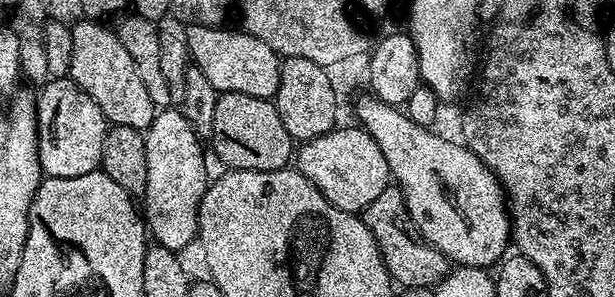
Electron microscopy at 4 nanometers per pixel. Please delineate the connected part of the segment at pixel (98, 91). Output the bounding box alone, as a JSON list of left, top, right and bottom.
[68,20,155,132]

